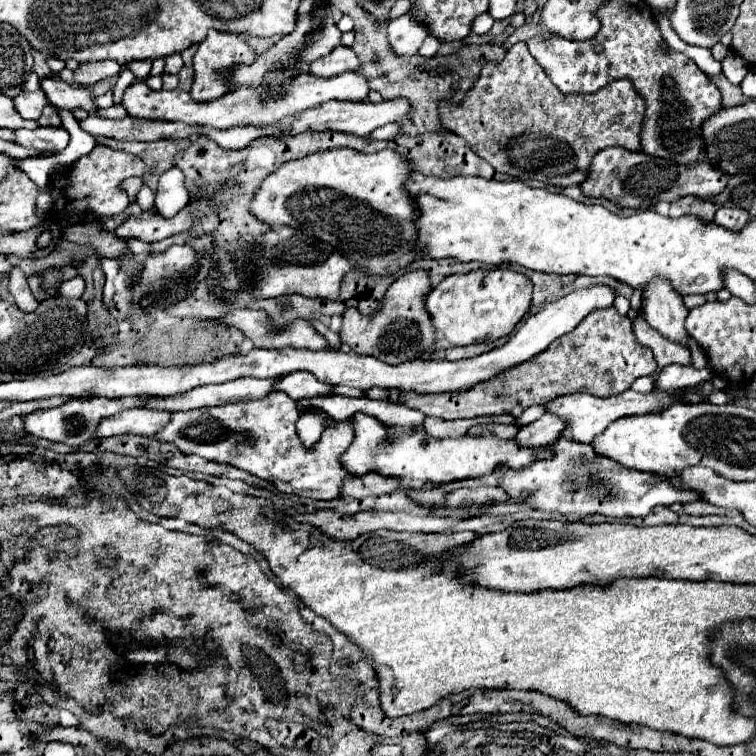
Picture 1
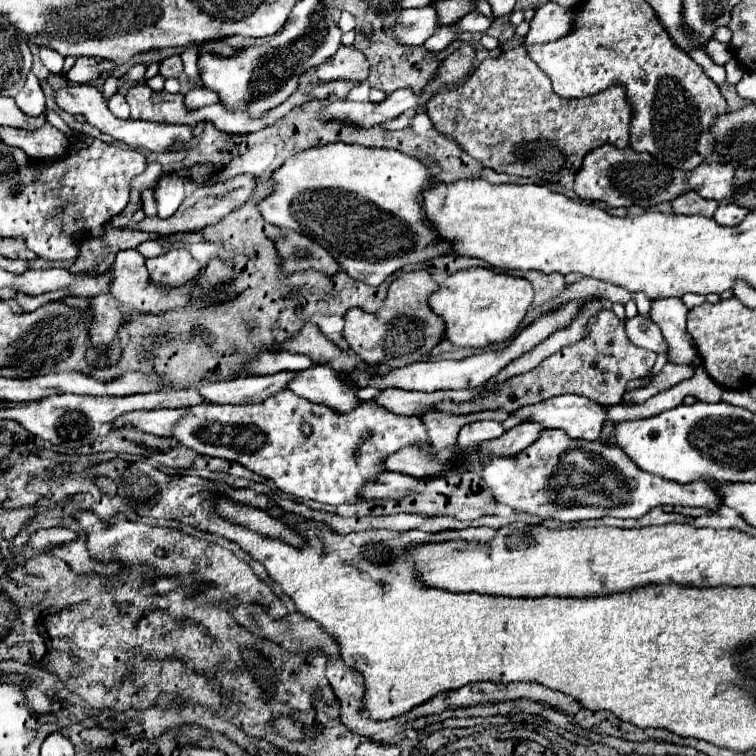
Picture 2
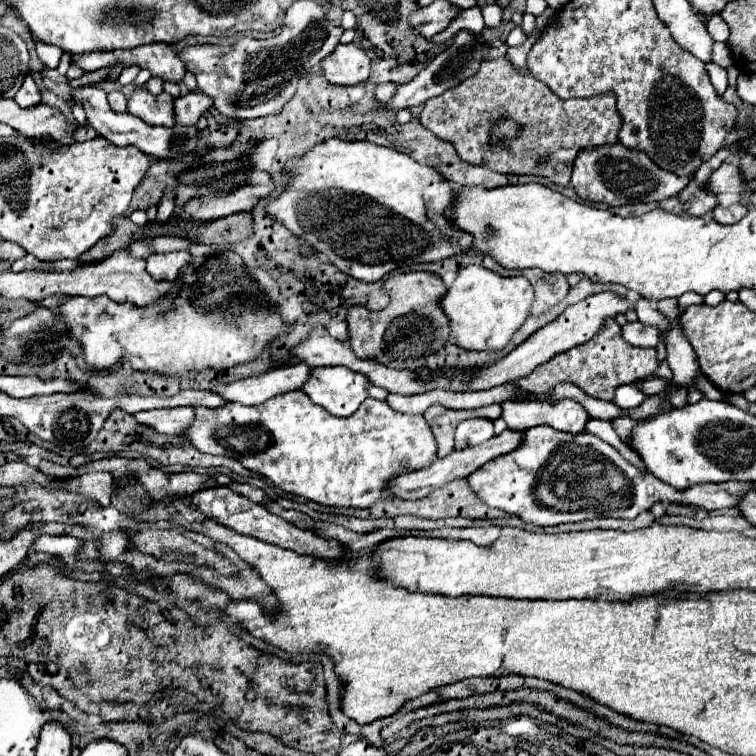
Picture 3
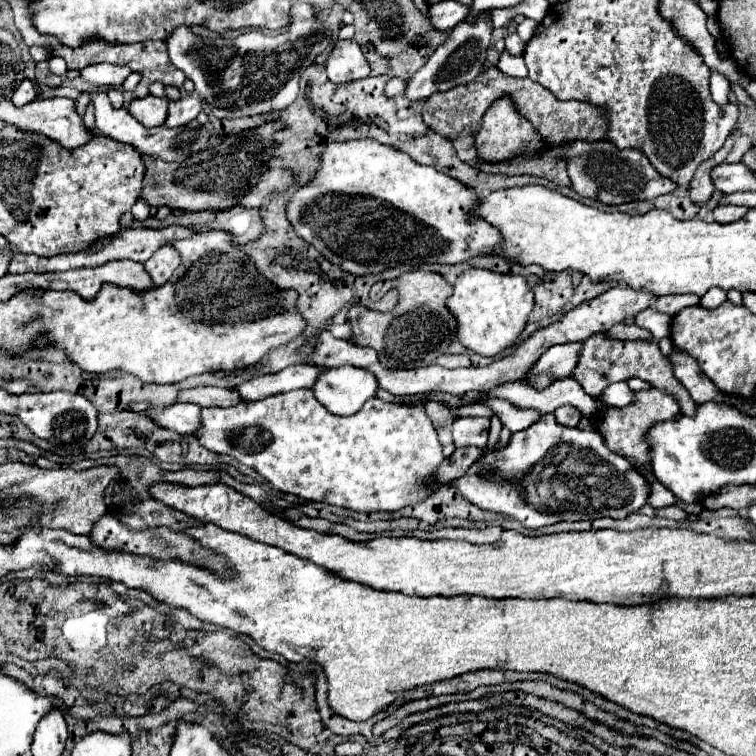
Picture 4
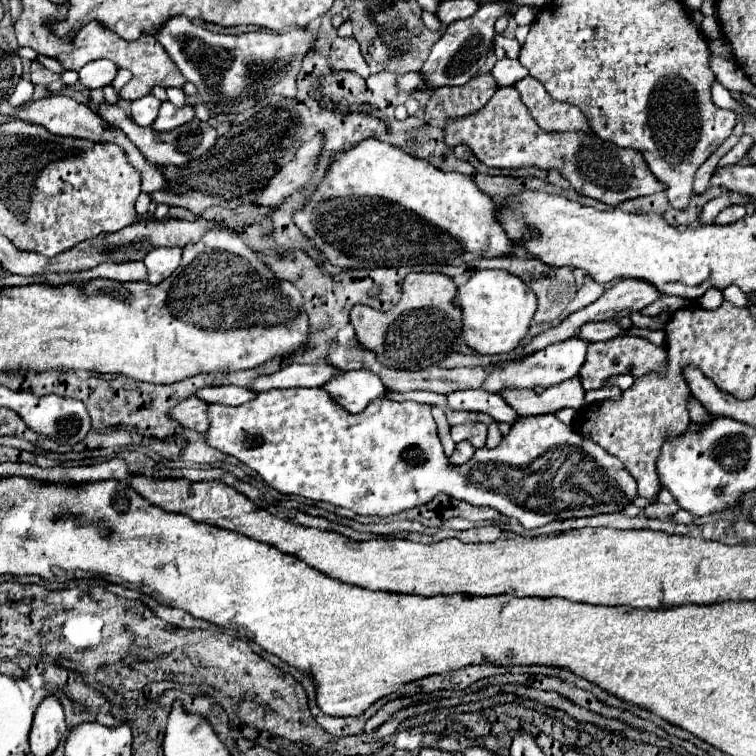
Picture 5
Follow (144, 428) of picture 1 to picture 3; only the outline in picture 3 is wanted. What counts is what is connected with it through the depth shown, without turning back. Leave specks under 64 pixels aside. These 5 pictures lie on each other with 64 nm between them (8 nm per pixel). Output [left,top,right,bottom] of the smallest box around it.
[134,408,194,434]

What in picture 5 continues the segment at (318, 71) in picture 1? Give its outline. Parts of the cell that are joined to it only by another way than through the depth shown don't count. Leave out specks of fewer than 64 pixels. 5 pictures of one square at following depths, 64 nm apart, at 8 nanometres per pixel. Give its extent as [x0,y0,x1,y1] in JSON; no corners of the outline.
[330,38,370,78]

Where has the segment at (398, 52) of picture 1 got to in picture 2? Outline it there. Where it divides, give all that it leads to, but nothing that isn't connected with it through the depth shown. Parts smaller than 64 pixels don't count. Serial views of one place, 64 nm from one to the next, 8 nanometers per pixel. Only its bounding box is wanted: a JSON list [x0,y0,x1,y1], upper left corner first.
[394,6,436,48]

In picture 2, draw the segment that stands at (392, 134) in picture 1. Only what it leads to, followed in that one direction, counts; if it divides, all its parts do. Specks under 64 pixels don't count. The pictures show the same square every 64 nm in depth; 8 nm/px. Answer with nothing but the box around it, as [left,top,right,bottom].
[384,114,410,131]

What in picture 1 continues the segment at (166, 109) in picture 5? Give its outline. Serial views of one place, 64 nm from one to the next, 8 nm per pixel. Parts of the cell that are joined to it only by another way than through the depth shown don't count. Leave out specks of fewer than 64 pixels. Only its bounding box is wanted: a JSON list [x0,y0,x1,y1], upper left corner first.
[192,30,256,100]

